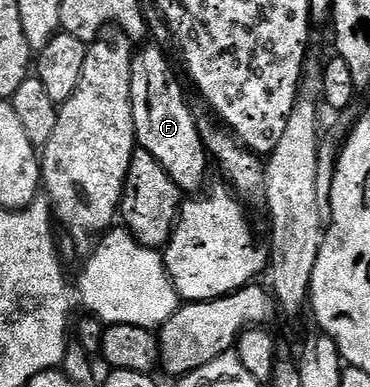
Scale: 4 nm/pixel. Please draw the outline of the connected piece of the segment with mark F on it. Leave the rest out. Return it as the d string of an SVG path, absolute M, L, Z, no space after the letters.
M155 42L144 43L140 47L143 49L140 52L138 49L131 58L131 105L135 142L138 147L149 150L149 154L153 154L153 158L165 166L165 174L173 178L180 193L195 194L204 187L203 179L207 176L207 147L203 145L199 133L197 116L191 113L187 96L183 93L166 54L158 47L162 48Z

